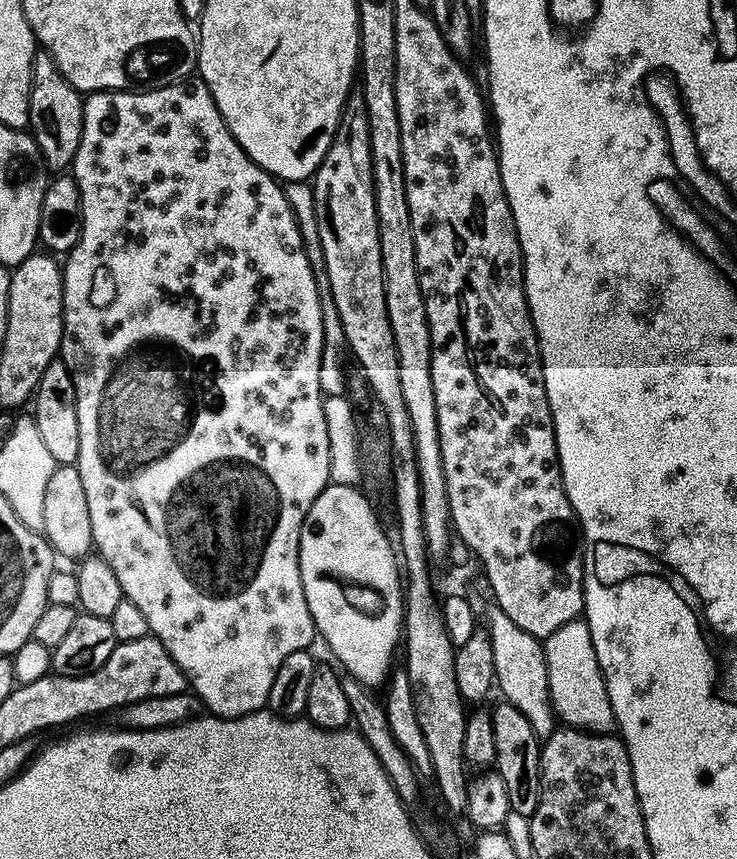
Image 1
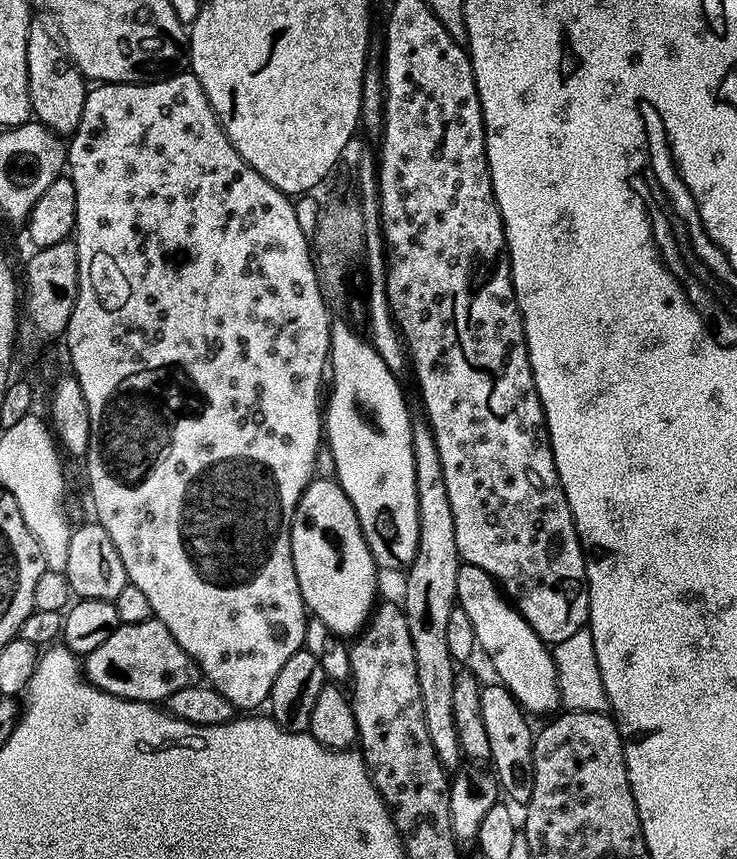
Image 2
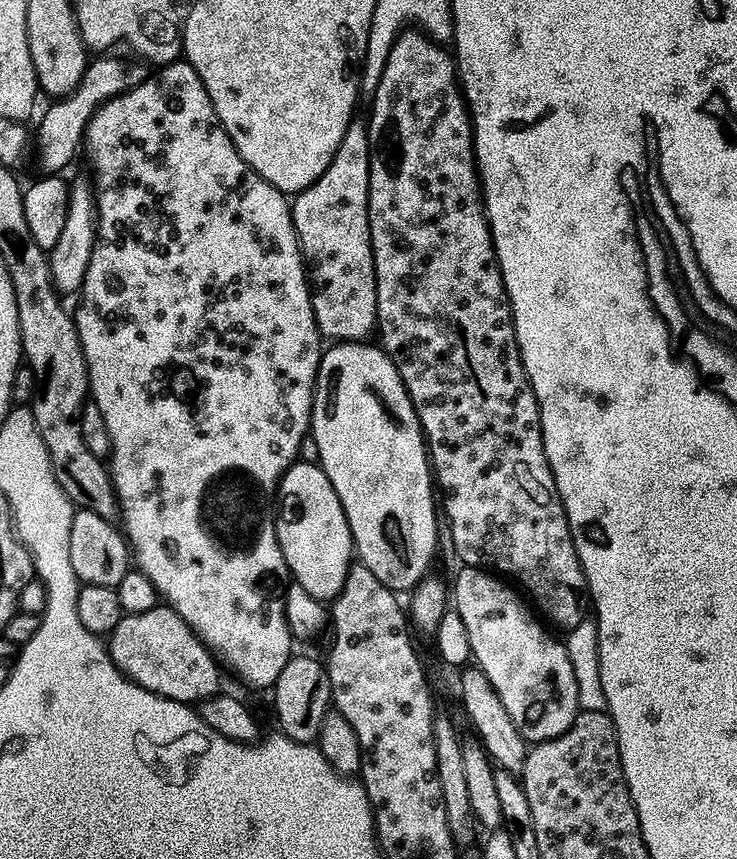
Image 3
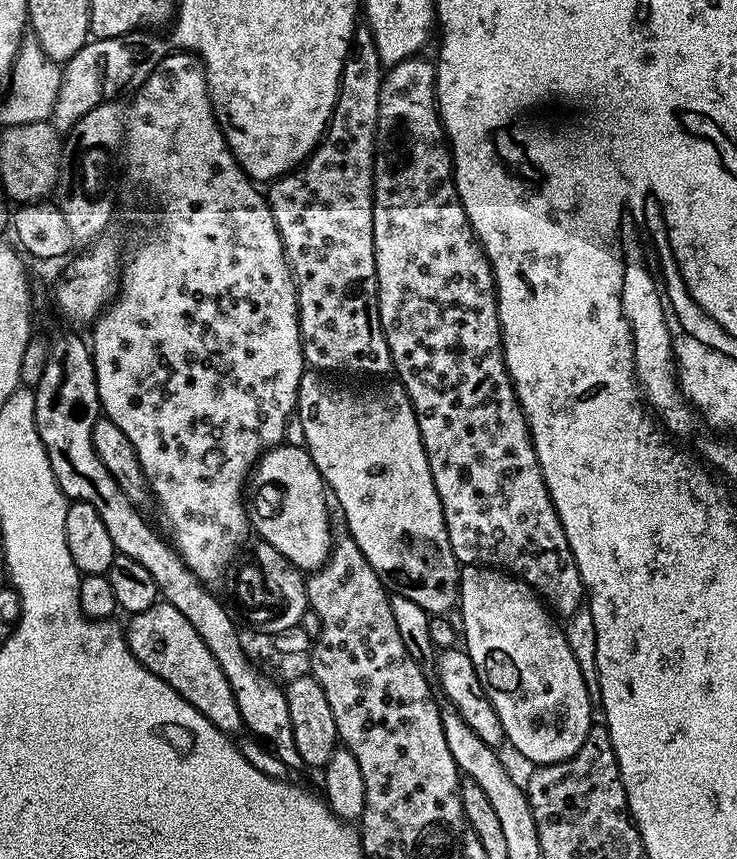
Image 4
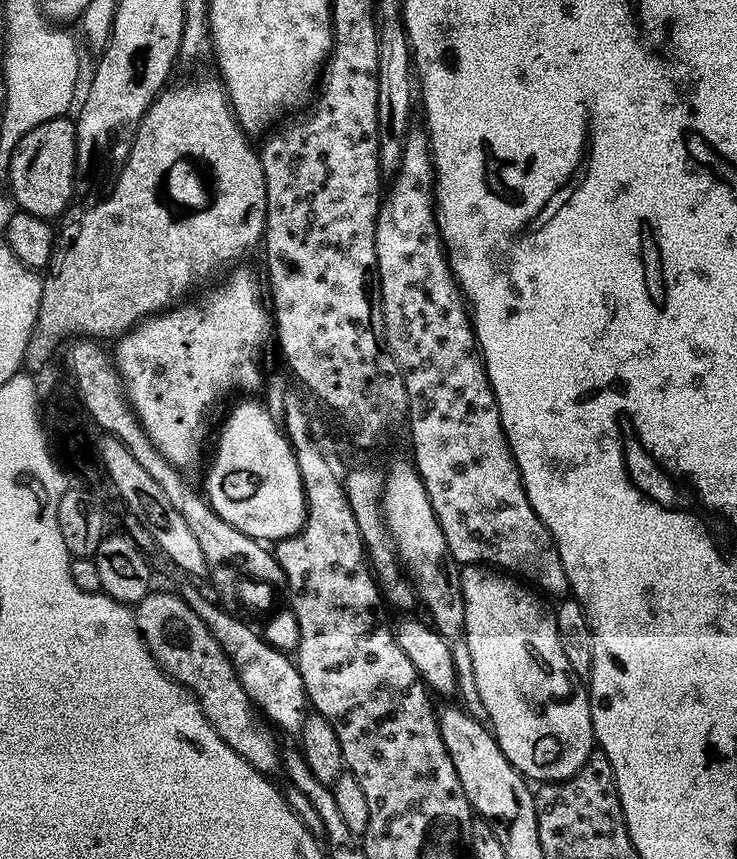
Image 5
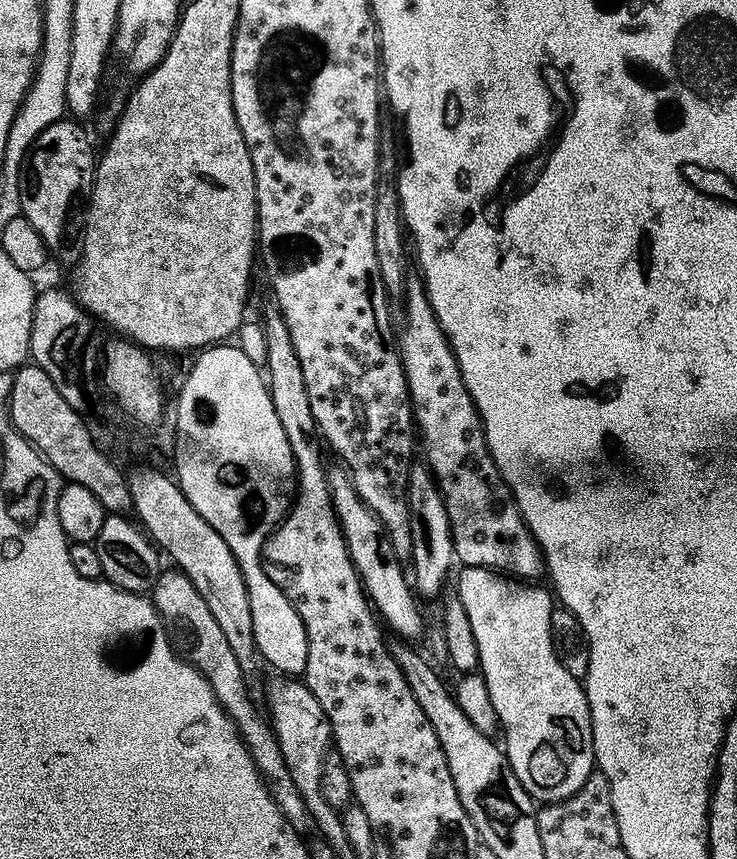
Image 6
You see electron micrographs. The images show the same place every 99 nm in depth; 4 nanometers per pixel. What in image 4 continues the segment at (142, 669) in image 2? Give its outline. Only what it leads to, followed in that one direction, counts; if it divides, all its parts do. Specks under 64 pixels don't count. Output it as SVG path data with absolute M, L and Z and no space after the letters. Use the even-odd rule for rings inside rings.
M155 602L148 609L133 615L128 621L128 649L143 668L148 668L158 678L166 681L219 732L233 734L232 732L241 731L238 702L226 674L222 672L222 666L207 649L194 626L174 606L165 602Z

